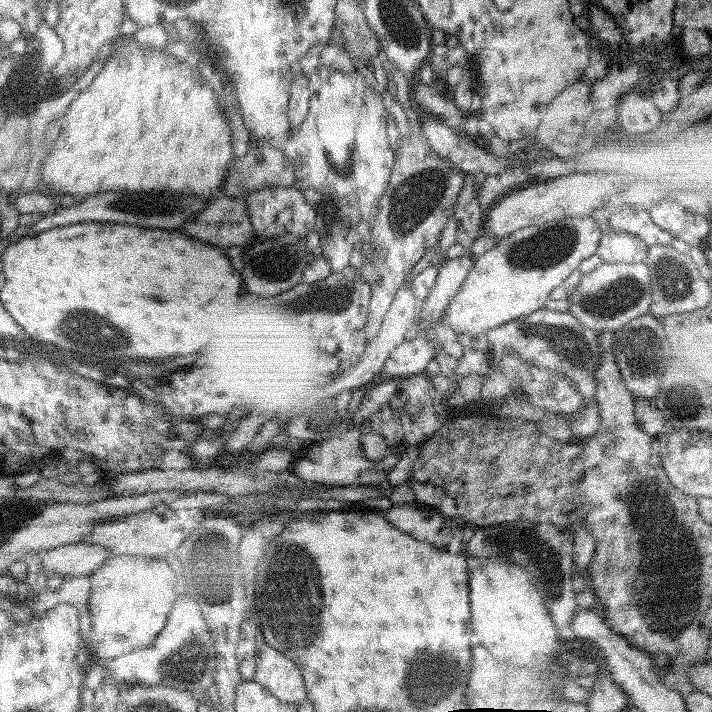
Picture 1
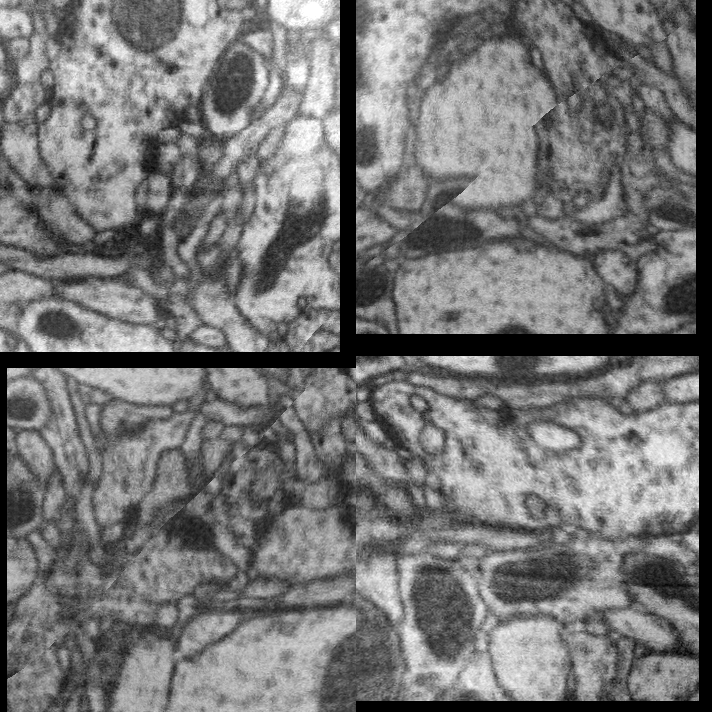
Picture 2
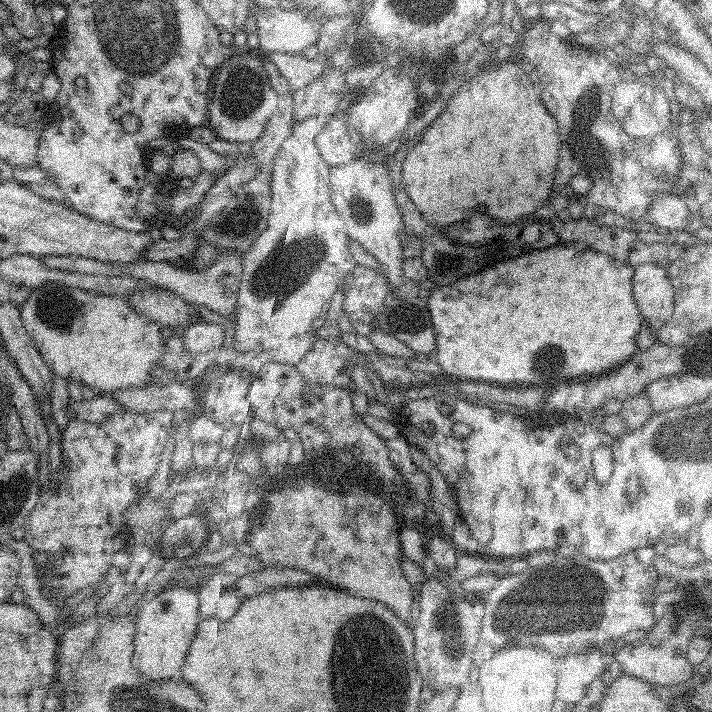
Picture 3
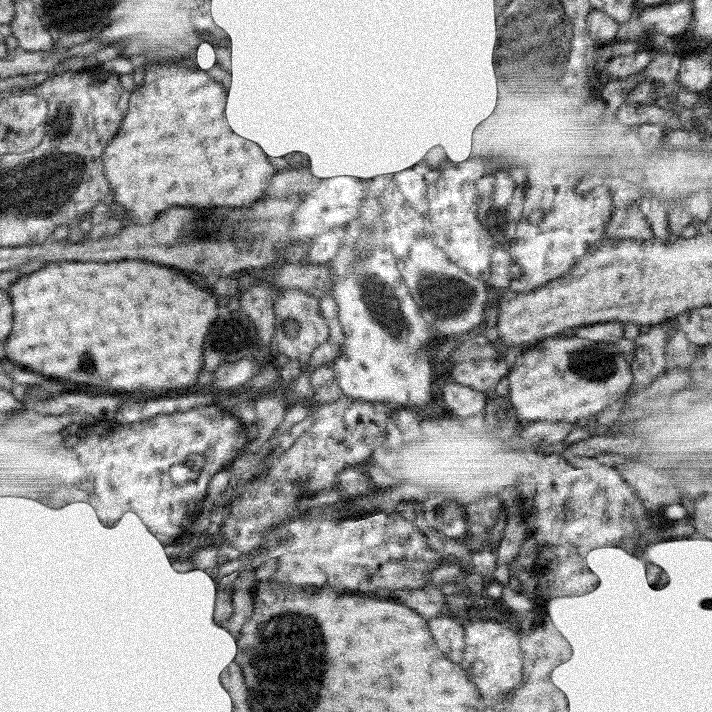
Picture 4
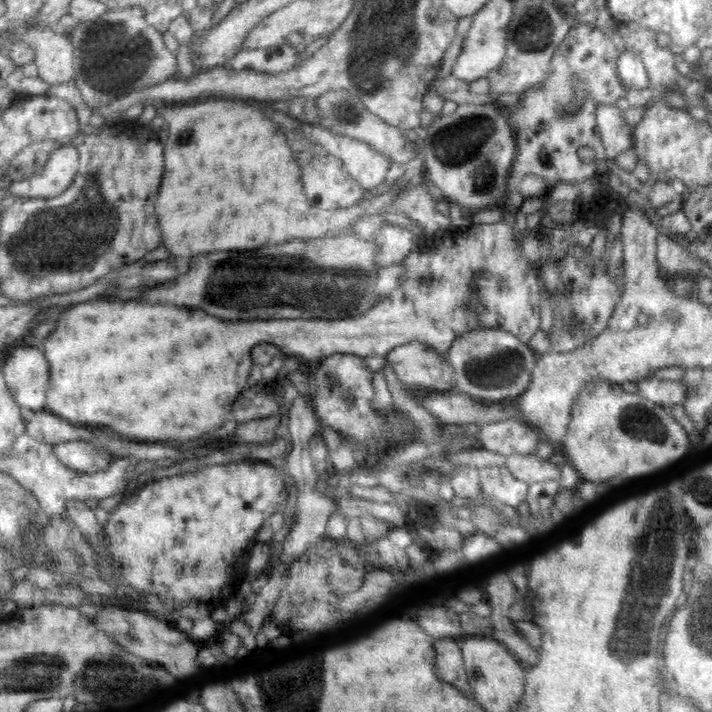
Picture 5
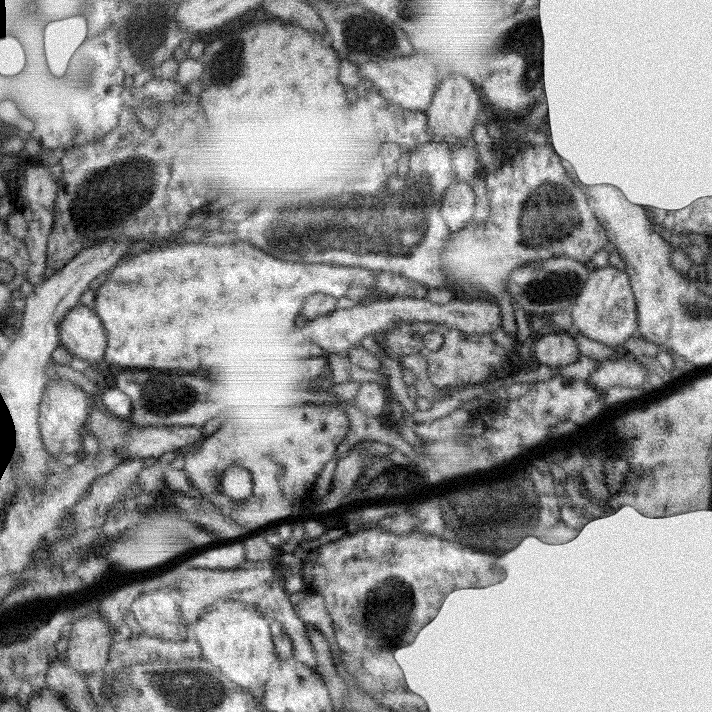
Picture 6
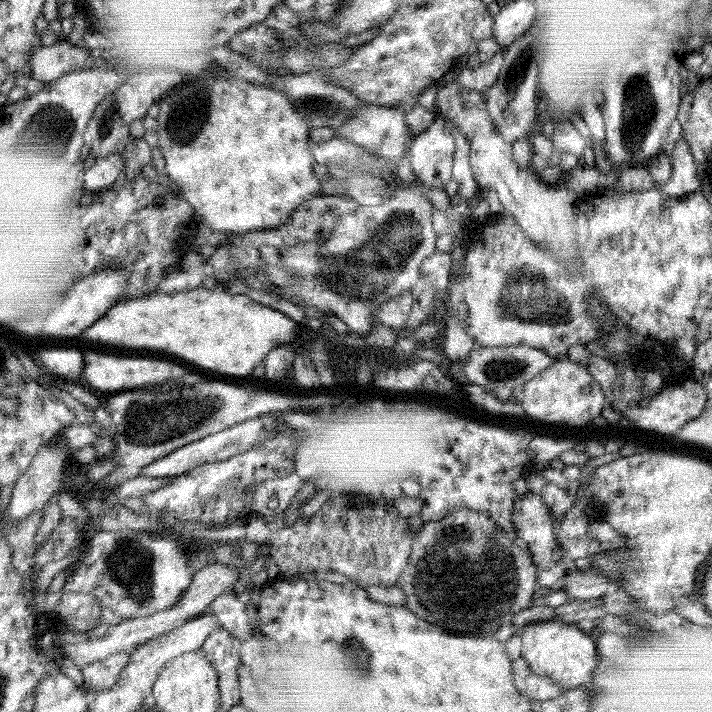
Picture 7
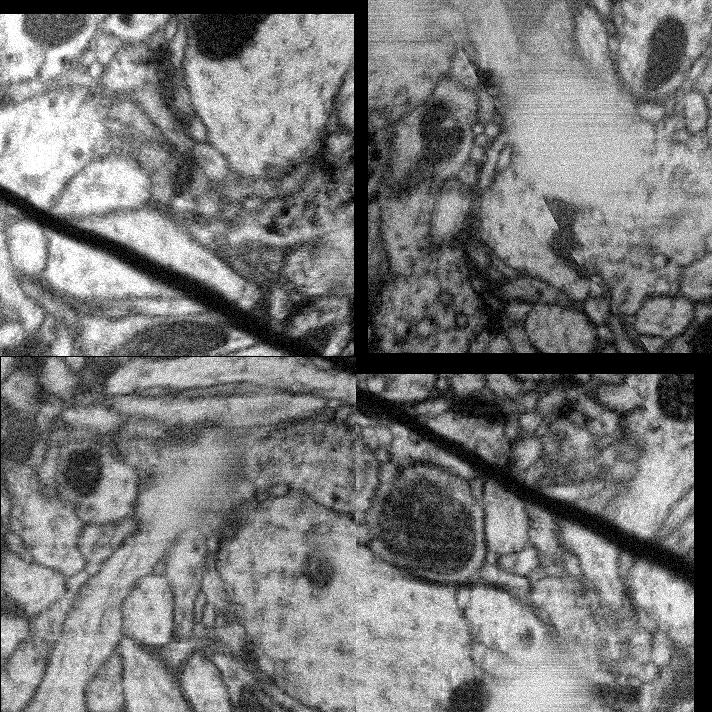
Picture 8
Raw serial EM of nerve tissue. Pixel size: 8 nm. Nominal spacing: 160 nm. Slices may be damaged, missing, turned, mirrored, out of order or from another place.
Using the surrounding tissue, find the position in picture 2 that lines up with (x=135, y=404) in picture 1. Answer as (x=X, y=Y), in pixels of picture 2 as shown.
(x=486, y=435)

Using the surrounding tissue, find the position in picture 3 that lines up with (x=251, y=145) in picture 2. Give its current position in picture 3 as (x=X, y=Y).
(x=256, y=154)

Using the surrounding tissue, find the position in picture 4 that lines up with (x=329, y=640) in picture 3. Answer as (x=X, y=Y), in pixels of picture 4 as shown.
(x=330, y=640)

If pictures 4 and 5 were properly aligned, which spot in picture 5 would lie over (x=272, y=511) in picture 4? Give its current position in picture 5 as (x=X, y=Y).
(x=321, y=574)

